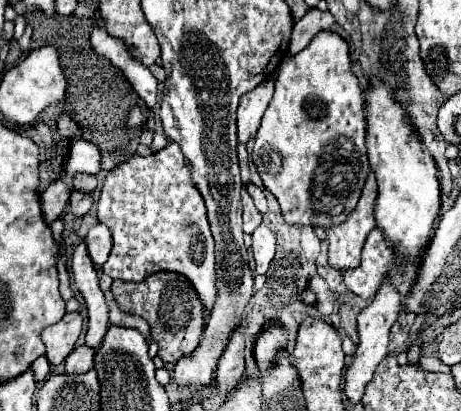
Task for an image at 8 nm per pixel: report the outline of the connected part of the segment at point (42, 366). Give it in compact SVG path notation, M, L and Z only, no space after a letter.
M39 357L39 359L31 365L31 371L33 371L37 383L45 381L45 377L47 377L47 373L49 373L49 361L47 361L45 357Z

